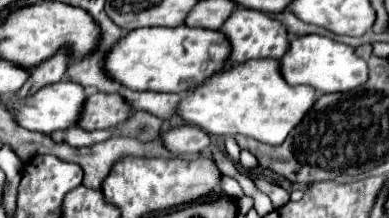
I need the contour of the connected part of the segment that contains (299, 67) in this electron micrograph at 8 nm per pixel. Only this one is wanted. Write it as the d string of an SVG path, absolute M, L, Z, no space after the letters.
M306 34L290 38L286 54L280 58L280 74L290 86L312 86L320 94L330 92L346 92L366 82L368 78L368 66L366 62L354 54L352 46L340 44L332 38L318 36L318 34Z

